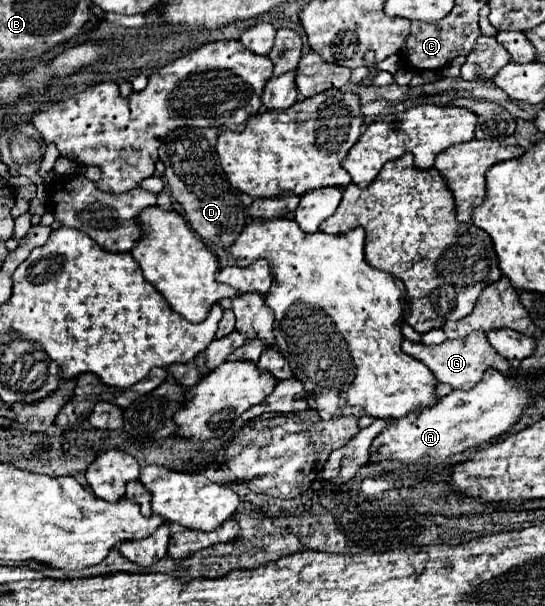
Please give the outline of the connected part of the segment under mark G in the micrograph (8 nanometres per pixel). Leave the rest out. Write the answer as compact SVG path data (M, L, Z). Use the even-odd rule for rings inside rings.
M472 332L464 340L446 340L440 346L426 346L426 344L402 340L402 350L414 356L416 360L424 362L438 382L450 384L454 390L470 390L476 382L480 382L482 372L486 372L488 368L496 368L504 374L510 372L510 364L488 344L484 332Z

